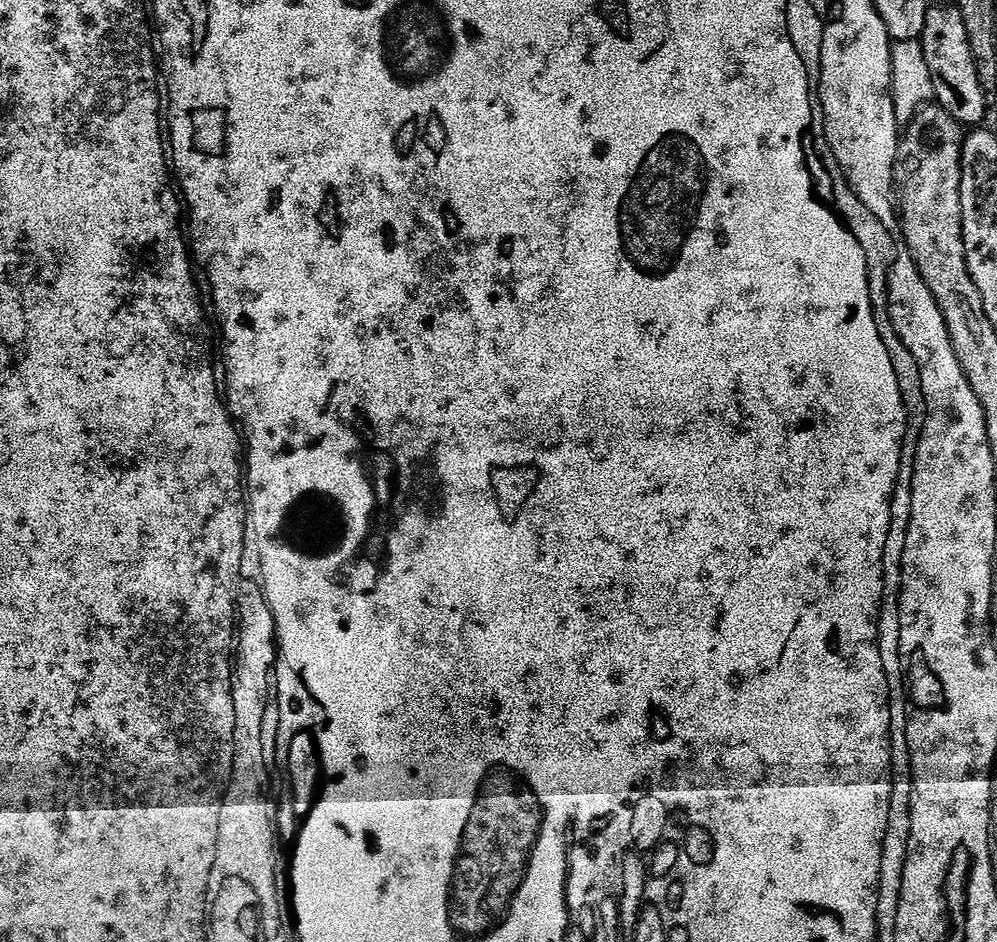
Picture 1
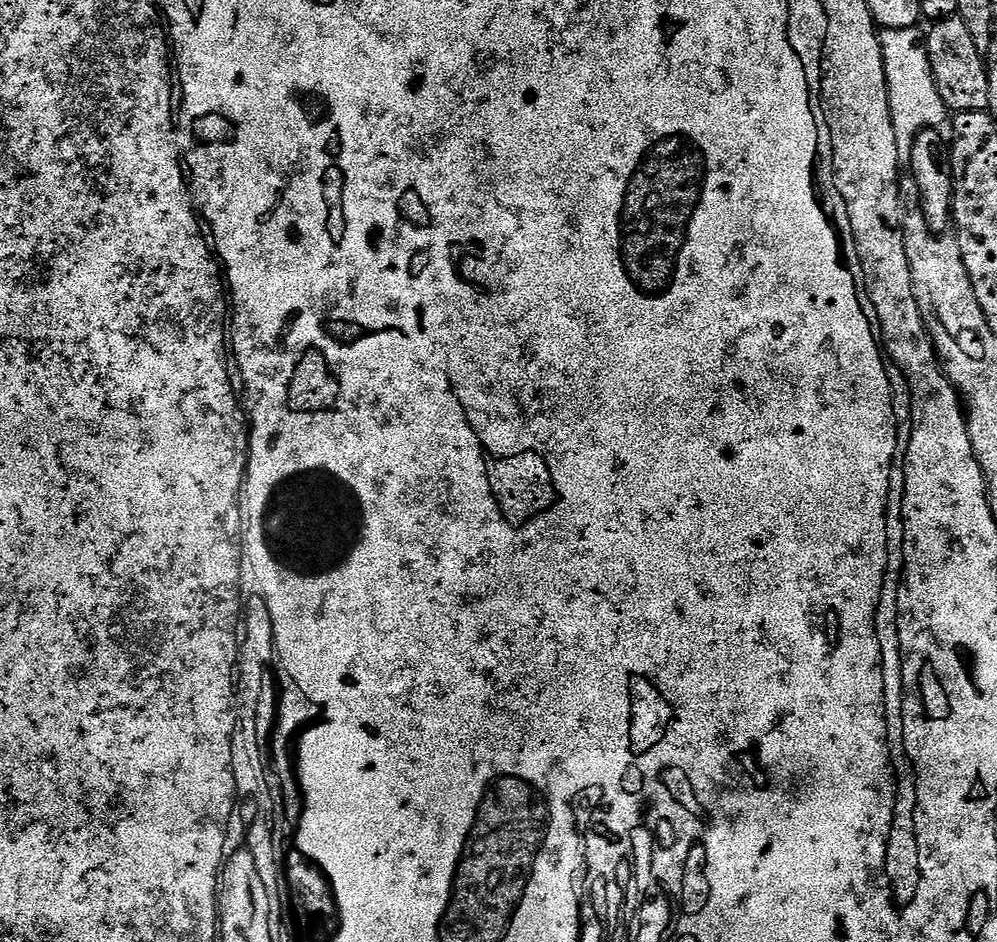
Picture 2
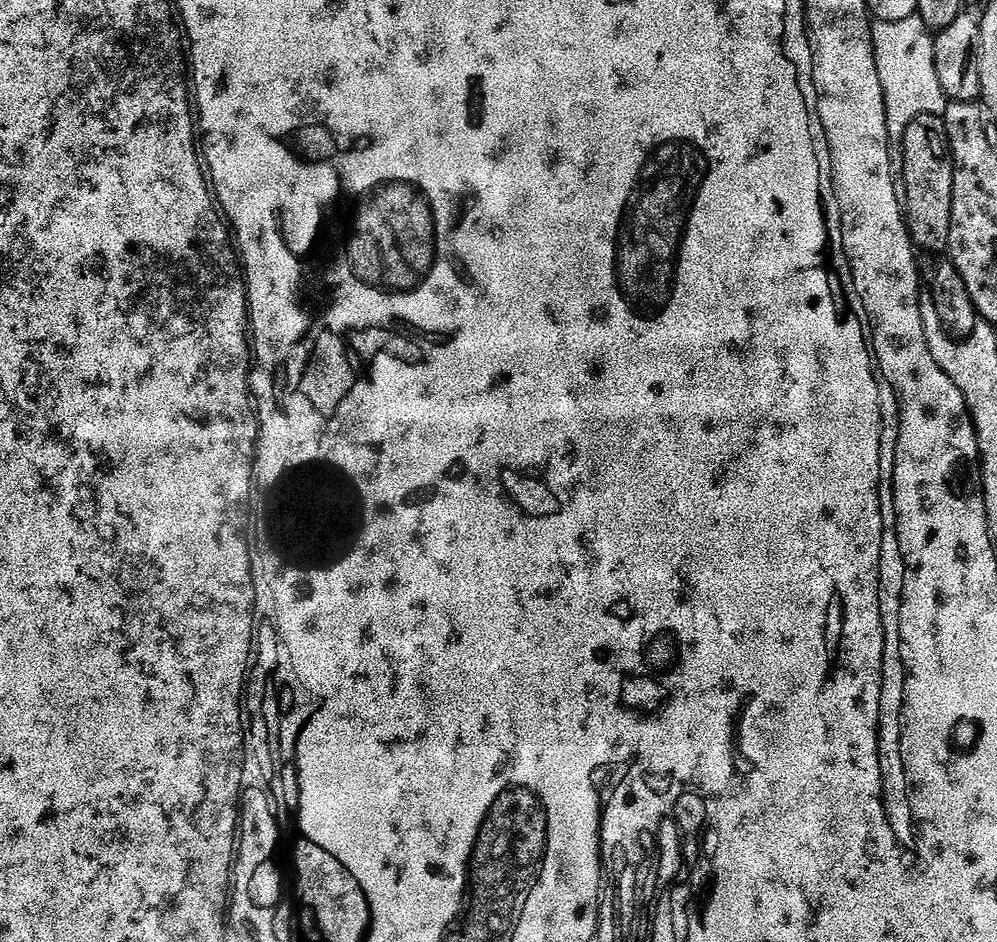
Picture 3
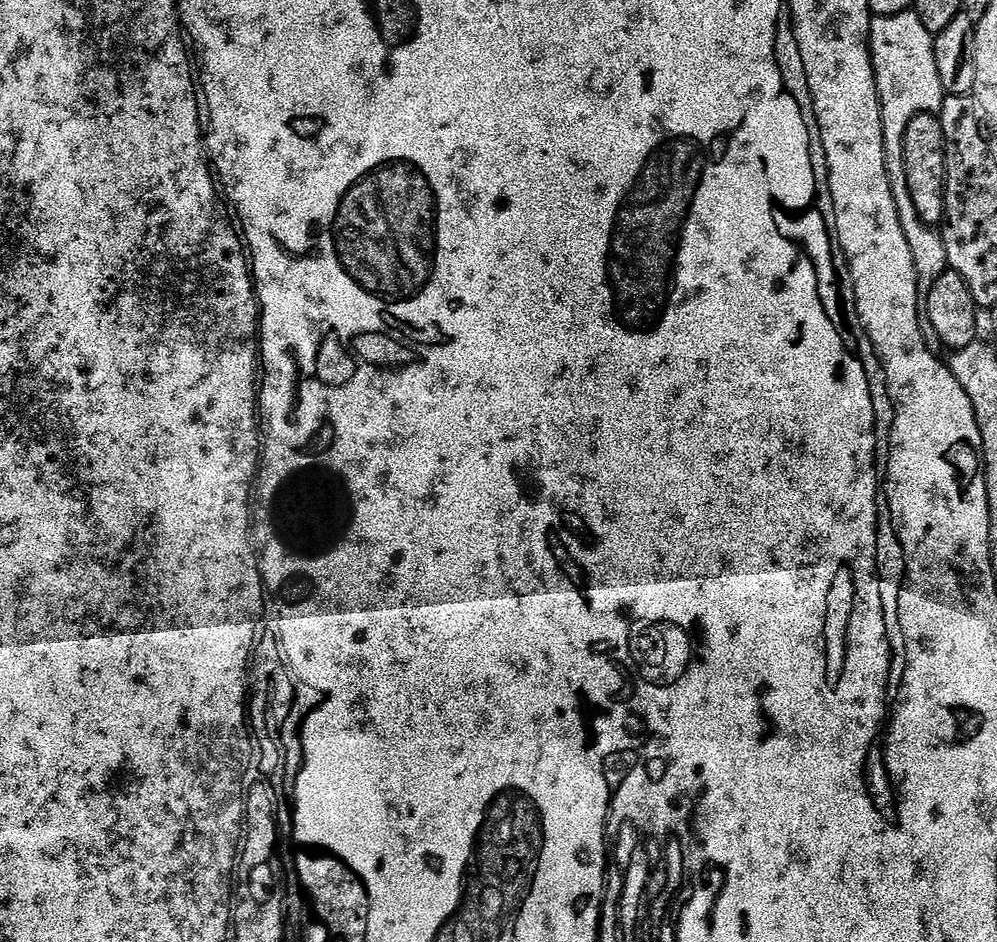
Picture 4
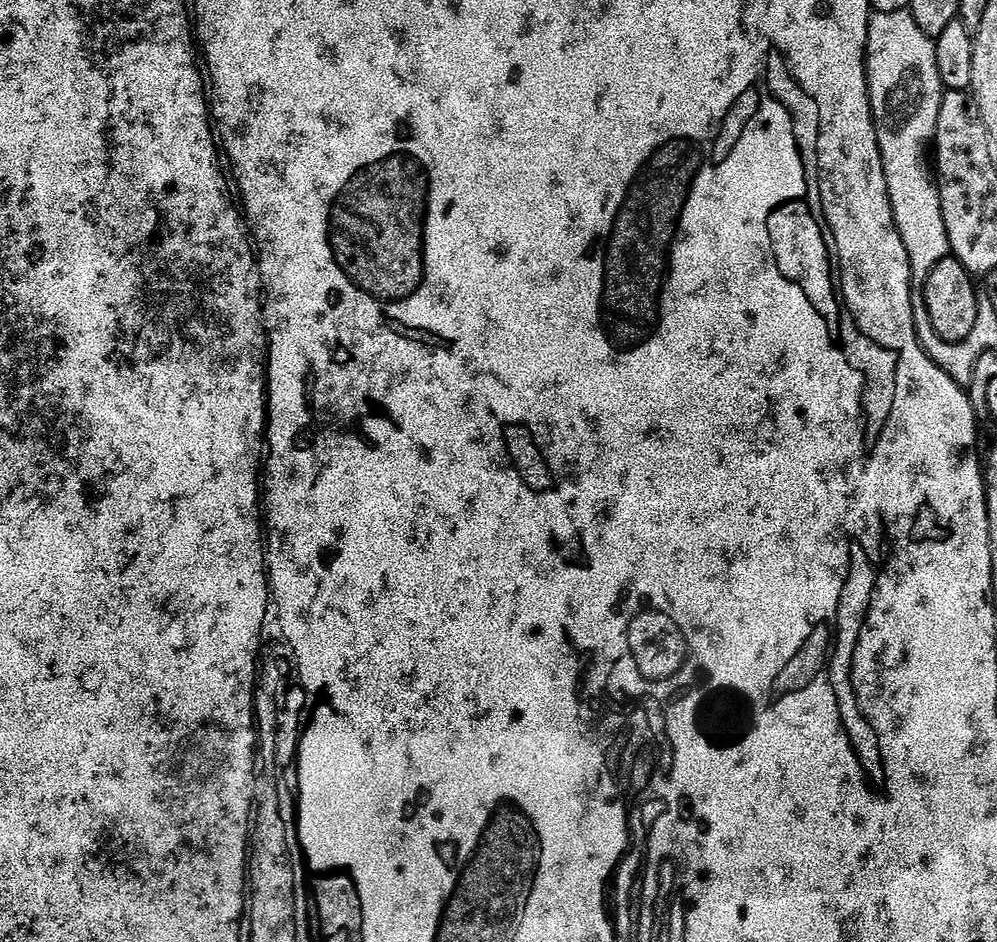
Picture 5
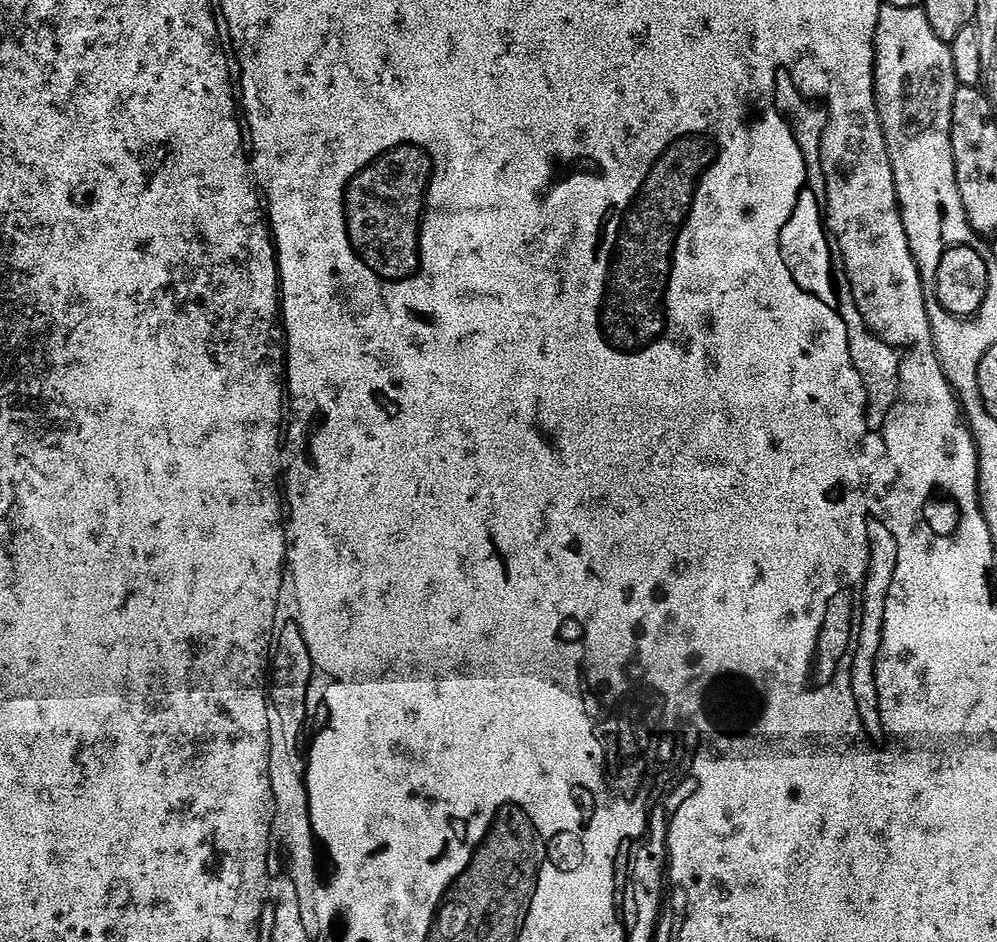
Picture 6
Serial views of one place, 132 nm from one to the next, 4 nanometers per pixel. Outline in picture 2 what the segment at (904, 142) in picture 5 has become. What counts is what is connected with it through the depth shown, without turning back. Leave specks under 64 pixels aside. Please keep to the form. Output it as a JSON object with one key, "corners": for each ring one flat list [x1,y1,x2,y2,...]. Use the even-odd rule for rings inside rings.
{"corners":[[885,28,880,32,882,58,886,70,886,86,890,102,890,118,897,126,916,124,915,126,940,126,949,119,950,113,938,94,936,79,930,66,928,46,925,37,920,36,921,29]]}

